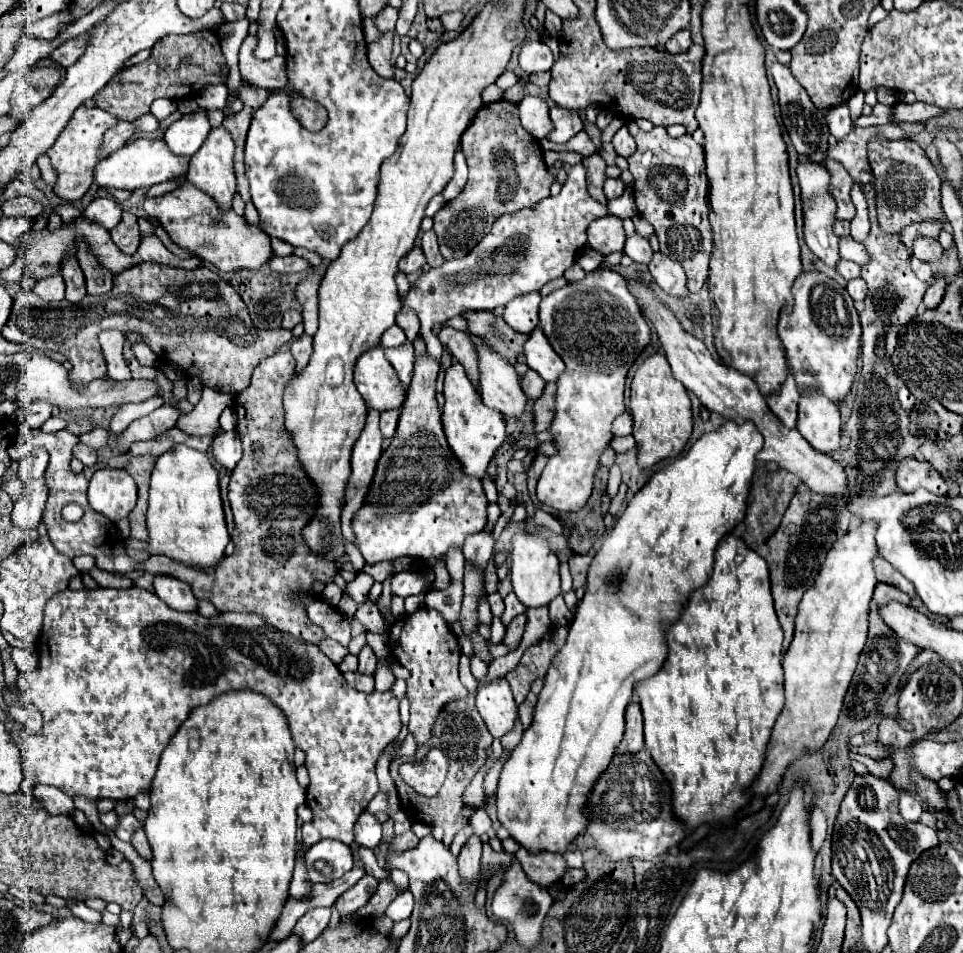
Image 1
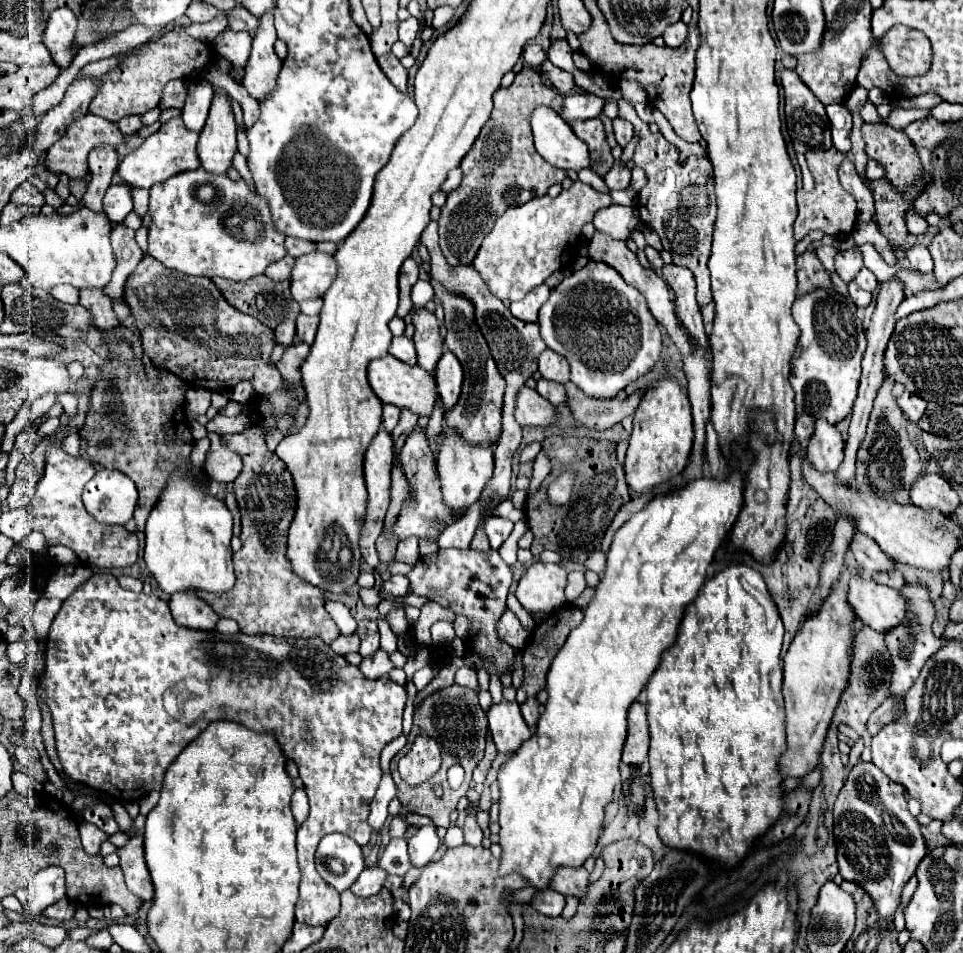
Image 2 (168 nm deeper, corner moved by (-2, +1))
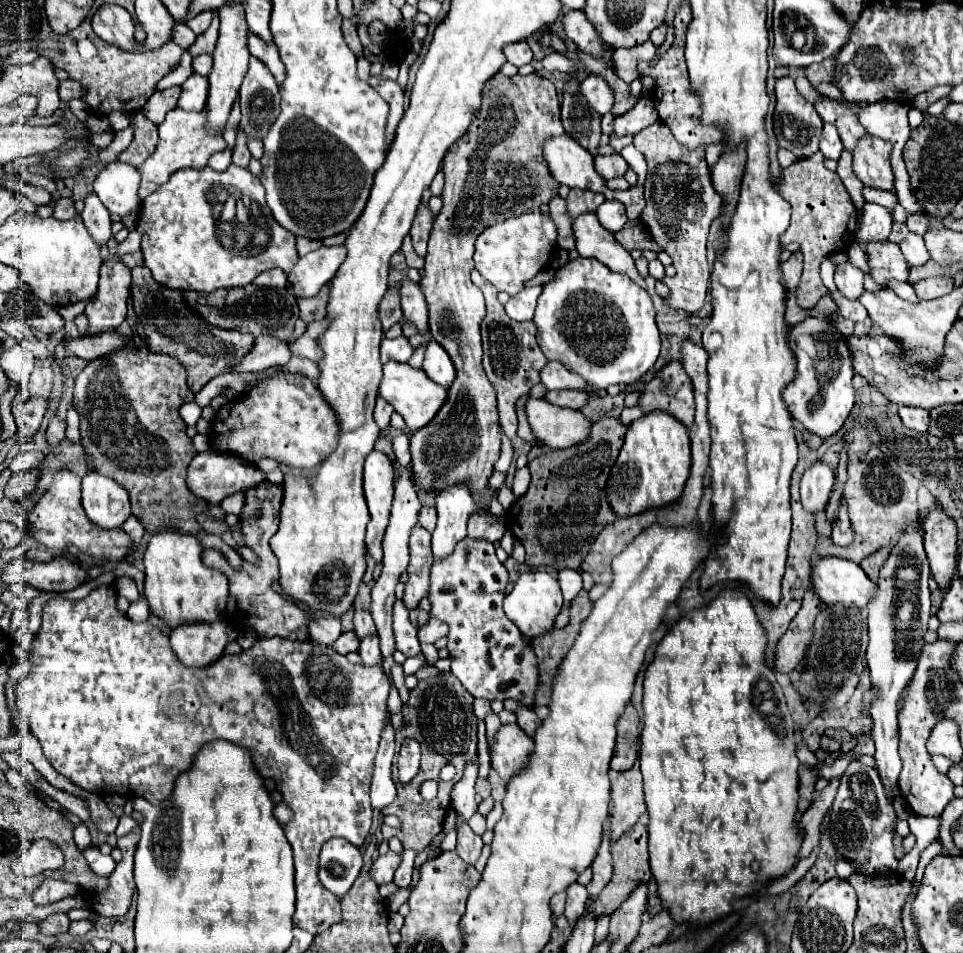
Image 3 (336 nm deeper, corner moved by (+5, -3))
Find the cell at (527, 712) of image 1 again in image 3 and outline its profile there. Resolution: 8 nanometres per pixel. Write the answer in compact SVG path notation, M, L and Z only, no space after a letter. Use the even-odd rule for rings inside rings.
M520 705L520 709L518 709L516 717L518 717L518 725L520 725L520 729L522 729L528 737L534 737L536 729L542 725L542 721L536 717L536 713L530 711L530 709L524 709L522 705Z

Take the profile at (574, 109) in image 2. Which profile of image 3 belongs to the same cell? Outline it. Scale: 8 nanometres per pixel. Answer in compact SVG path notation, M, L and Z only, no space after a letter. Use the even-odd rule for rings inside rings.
M590 73L582 81L582 95L588 99L590 107L596 109L596 113L600 113L600 115L608 113L614 105L614 91L606 83L606 79L598 73Z

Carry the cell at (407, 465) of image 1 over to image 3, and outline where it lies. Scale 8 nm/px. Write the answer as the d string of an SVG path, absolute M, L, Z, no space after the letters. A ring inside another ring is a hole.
M404 277L400 281L400 299L402 299L404 317L412 325L416 325L420 333L426 333L428 331L428 307L426 307L426 299L420 289L420 283L414 283L408 277Z

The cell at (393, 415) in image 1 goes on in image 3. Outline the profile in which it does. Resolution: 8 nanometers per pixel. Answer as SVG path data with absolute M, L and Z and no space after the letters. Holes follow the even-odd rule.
M378 397L378 401L376 401L376 411L374 411L374 419L376 419L376 423L378 423L378 427L380 427L380 429L388 427L392 411L394 411L394 409L392 409L392 405L390 405L386 399Z

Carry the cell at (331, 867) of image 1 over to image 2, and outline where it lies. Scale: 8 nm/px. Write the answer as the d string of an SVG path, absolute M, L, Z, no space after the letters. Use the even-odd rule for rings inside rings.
M325 835L315 853L317 873L339 893L349 889L365 869L361 847L347 835Z

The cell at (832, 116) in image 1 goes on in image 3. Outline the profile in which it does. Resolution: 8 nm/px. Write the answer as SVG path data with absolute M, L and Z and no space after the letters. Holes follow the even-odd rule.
M824 123L824 131L822 131L822 139L820 139L820 151L824 153L824 157L838 161L842 149L844 149L844 145L842 145L842 141L838 137L836 127Z

